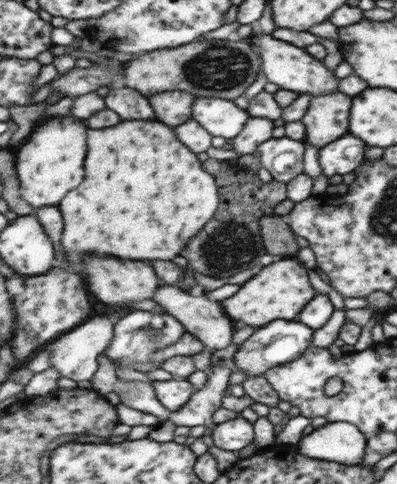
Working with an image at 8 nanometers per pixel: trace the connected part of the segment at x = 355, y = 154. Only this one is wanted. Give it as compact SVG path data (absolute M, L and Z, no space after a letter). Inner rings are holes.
M347 132L340 139L317 149L317 161L322 174L327 178L334 174L352 174L357 165L367 157L364 154L364 146L361 140Z

